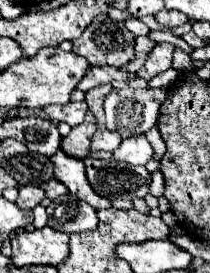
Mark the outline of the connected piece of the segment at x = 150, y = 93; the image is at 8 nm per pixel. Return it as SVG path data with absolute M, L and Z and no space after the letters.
M112 89L104 99L106 129L122 137L144 135L154 127L164 99L166 91L162 89Z

